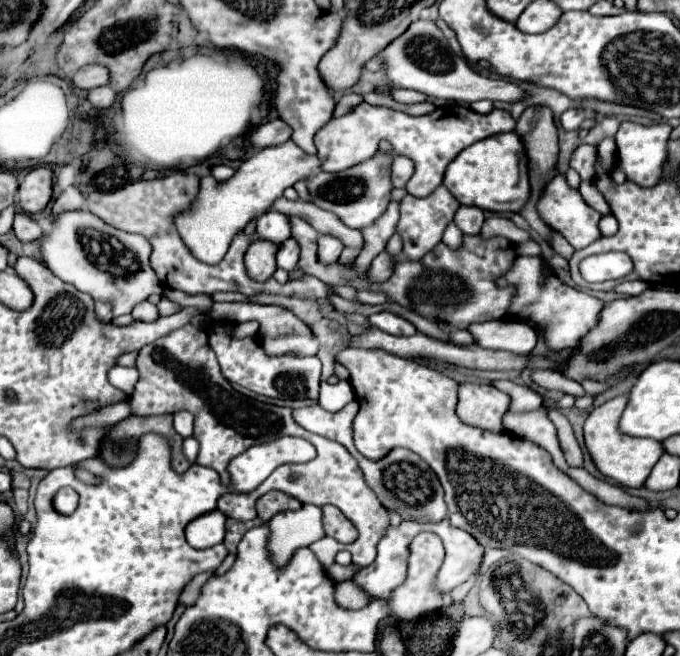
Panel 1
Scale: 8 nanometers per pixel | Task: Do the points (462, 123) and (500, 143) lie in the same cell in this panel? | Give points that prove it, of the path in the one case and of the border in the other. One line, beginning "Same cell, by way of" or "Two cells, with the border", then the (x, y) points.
Two cells, with the border (442, 185), (449, 164), (465, 148), (472, 146), (475, 142), (489, 138), (489, 136), (501, 134), (501, 132), (514, 131)

